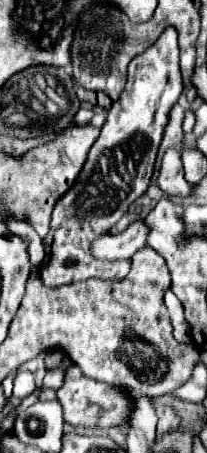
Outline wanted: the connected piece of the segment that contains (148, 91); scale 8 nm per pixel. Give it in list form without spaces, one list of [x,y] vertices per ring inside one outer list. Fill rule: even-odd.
[[[166,27],[154,45],[132,59],[128,67],[128,81],[134,83],[124,89],[120,99],[116,99],[108,109],[100,137],[92,145],[82,173],[54,205],[50,231],[44,237],[46,257],[40,265],[40,277],[46,287],[60,287],[64,283],[84,281],[90,277],[124,279],[130,271],[130,259],[114,261],[114,265],[94,261],[94,257],[90,257],[90,245],[98,237],[110,233],[110,227],[122,219],[130,203],[144,195],[150,185],[170,109],[184,91],[178,67],[178,33],[174,27]],[[68,257],[76,257],[76,269],[68,269],[64,265]]]

